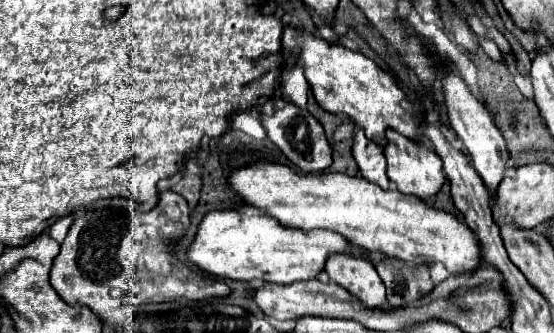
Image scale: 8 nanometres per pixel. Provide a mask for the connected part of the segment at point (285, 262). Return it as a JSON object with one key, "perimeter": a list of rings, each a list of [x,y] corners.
{"perimeter":[[[226,209],[226,211],[208,211],[196,231],[194,241],[186,249],[190,263],[198,265],[204,273],[236,279],[236,281],[270,281],[288,285],[294,281],[314,279],[318,271],[324,269],[326,257],[332,251],[344,253],[362,253],[362,249],[352,247],[344,237],[332,231],[292,231],[280,227],[272,217],[260,215],[256,211],[244,209]]]}

